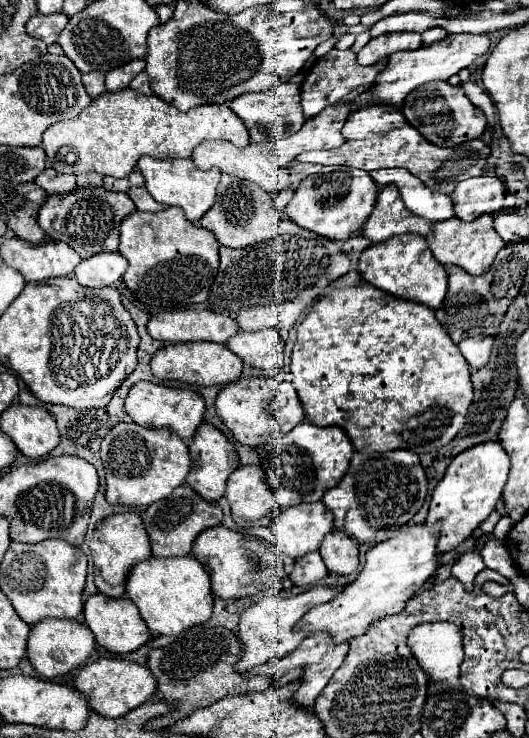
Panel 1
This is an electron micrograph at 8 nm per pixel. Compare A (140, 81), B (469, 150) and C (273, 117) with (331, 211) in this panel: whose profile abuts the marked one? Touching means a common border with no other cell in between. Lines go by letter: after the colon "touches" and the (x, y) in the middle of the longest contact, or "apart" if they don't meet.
A: apart
B: touches (347, 166)
C: apart

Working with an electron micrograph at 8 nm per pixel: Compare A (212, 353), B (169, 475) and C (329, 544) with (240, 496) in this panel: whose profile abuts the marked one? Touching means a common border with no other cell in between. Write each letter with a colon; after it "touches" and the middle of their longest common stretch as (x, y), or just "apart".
A: apart
B: apart
C: apart

